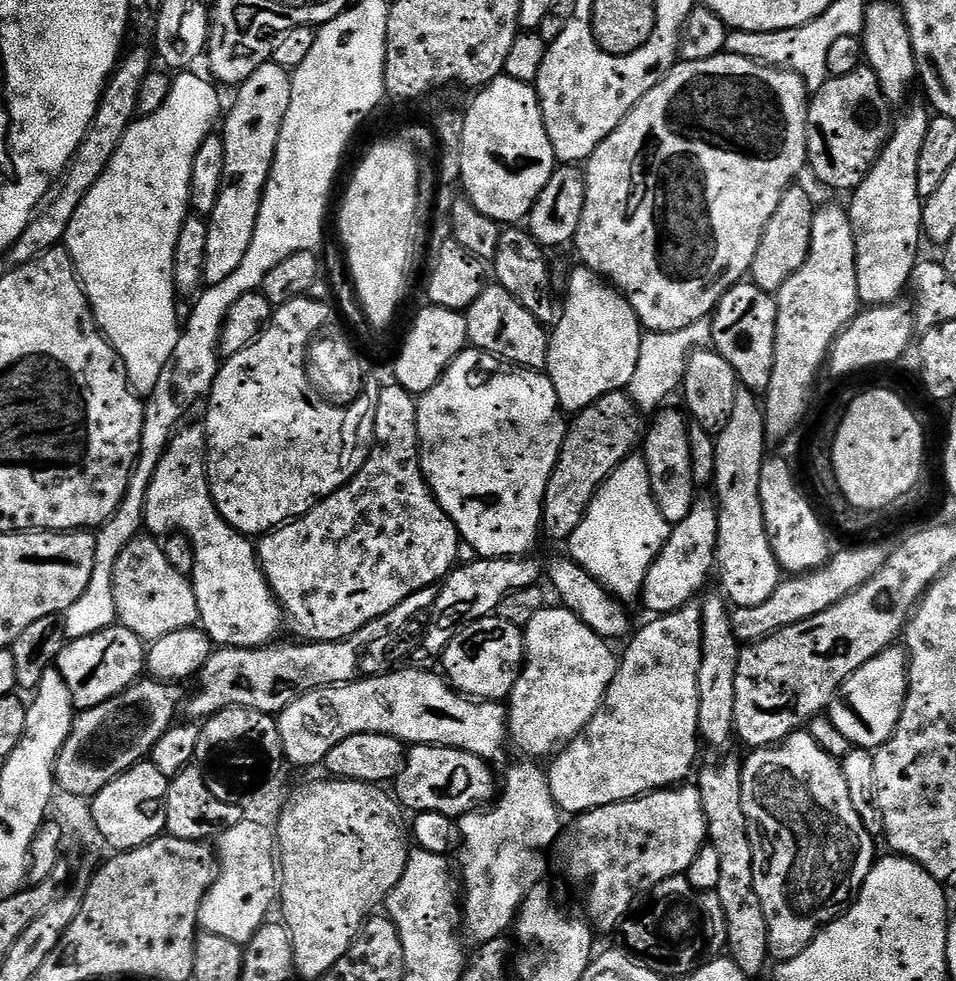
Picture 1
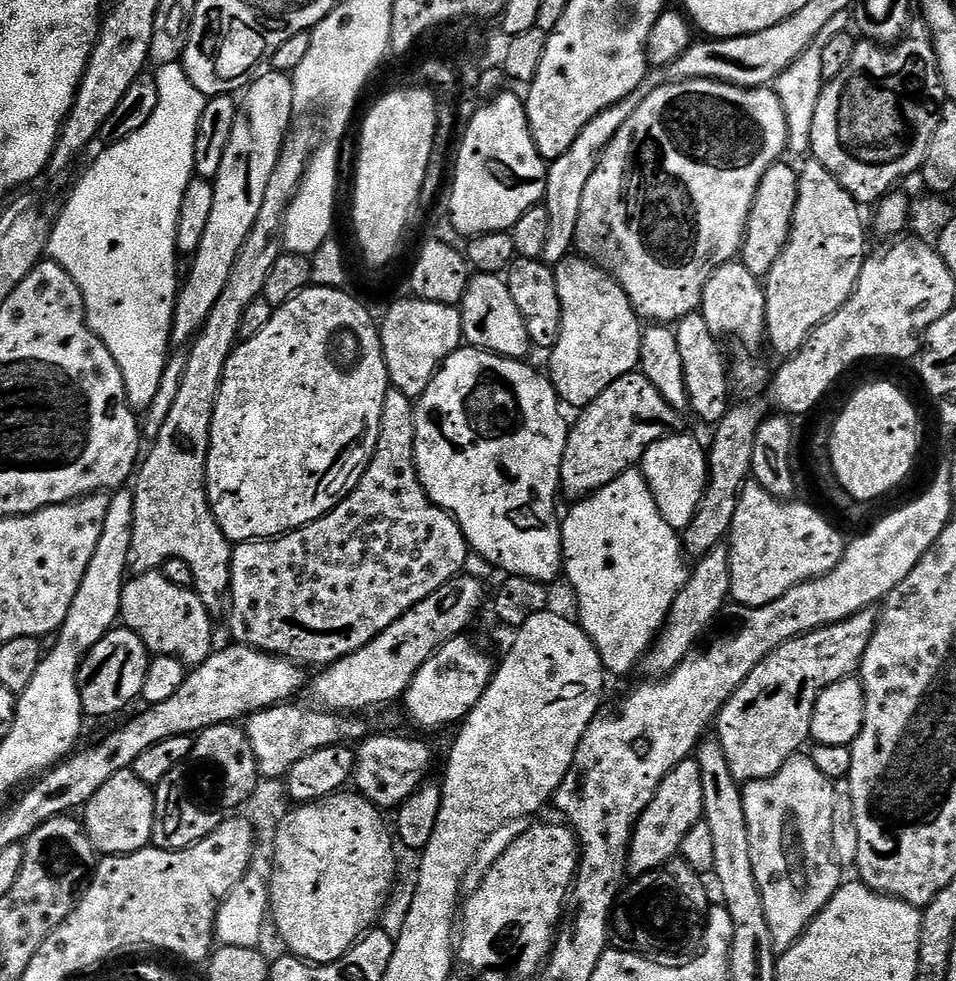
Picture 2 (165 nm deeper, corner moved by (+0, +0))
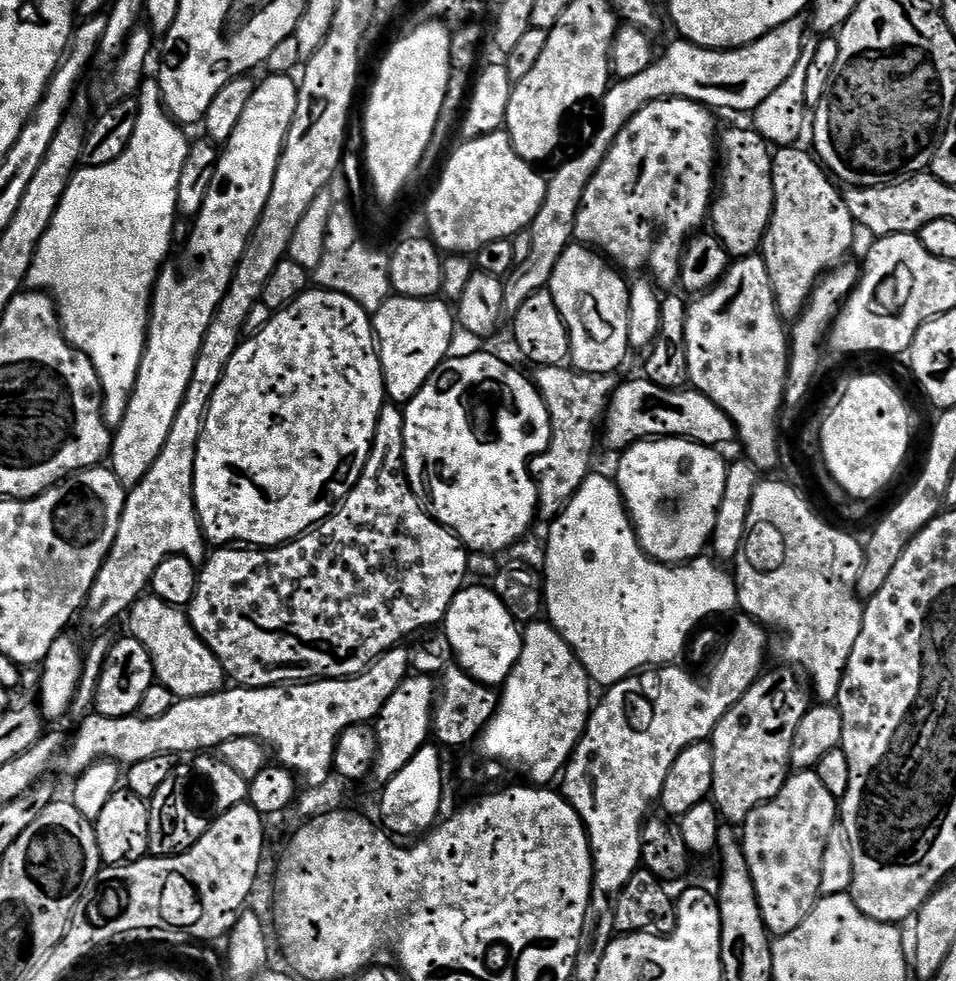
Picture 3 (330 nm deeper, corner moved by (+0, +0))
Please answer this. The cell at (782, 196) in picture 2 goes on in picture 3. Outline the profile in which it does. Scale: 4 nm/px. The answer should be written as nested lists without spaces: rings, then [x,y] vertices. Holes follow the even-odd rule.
[[[752,126],[732,128],[725,136],[723,133],[719,137],[718,168],[722,175],[719,177],[718,191],[715,193],[710,209],[710,228],[714,235],[724,244],[729,257],[755,256],[761,251],[764,236],[770,226],[770,218],[774,214],[773,155],[774,152],[769,142]]]

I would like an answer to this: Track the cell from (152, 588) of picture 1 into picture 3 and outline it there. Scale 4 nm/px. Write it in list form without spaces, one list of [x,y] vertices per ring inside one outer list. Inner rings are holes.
[[[145,594],[128,609],[127,620],[127,631],[138,642],[142,642],[142,646],[146,646],[150,654],[156,680],[166,686],[166,690],[170,690],[176,700],[202,698],[225,687],[224,668],[214,653],[204,645],[202,638],[188,621],[184,608],[175,608],[172,604],[159,600],[157,596]]]

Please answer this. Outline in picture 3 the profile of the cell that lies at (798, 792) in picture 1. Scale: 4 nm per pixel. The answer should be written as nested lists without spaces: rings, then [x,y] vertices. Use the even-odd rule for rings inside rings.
[[[796,770],[788,777],[788,781],[778,790],[778,794],[772,800],[767,800],[762,806],[758,806],[745,818],[742,825],[742,847],[746,854],[746,866],[750,866],[750,878],[754,882],[754,894],[758,898],[758,910],[760,911],[762,922],[773,937],[790,934],[797,926],[802,926],[802,921],[806,914],[810,914],[815,908],[816,901],[821,898],[820,887],[822,886],[822,850],[826,850],[826,838],[830,838],[830,830],[838,824],[838,801],[826,790],[826,785],[818,779],[815,770]]]

